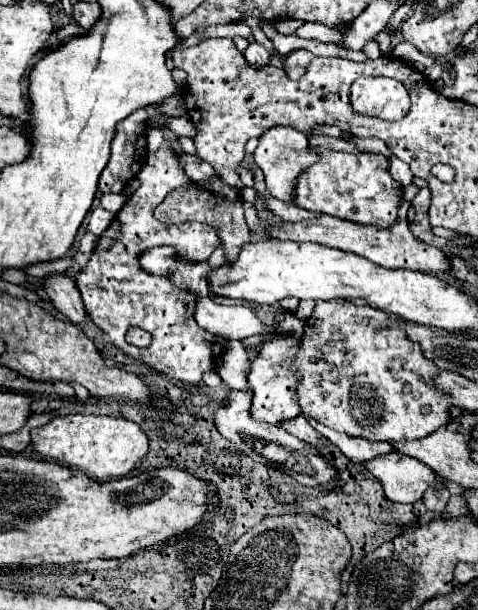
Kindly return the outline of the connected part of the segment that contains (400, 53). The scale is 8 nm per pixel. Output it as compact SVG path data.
M402 42L392 50L392 56L405 63L418 63L430 67L435 61L428 56L422 55L416 47L409 42Z

